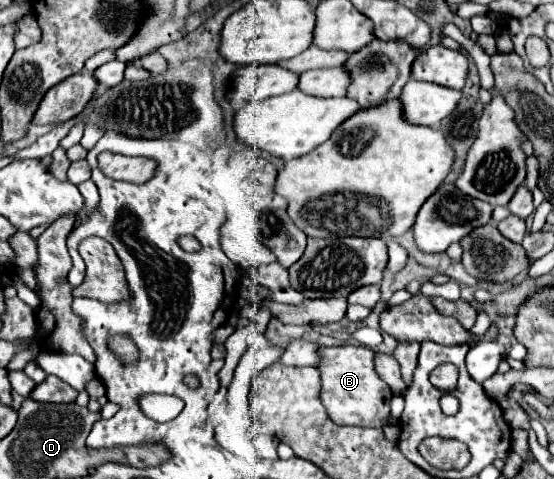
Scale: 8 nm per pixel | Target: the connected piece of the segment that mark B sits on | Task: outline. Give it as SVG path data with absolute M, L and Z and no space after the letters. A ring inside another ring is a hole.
M337 346L321 348L319 364L315 366L321 374L321 404L329 418L339 426L367 426L381 428L389 416L391 388L373 370L373 350L365 346Z

